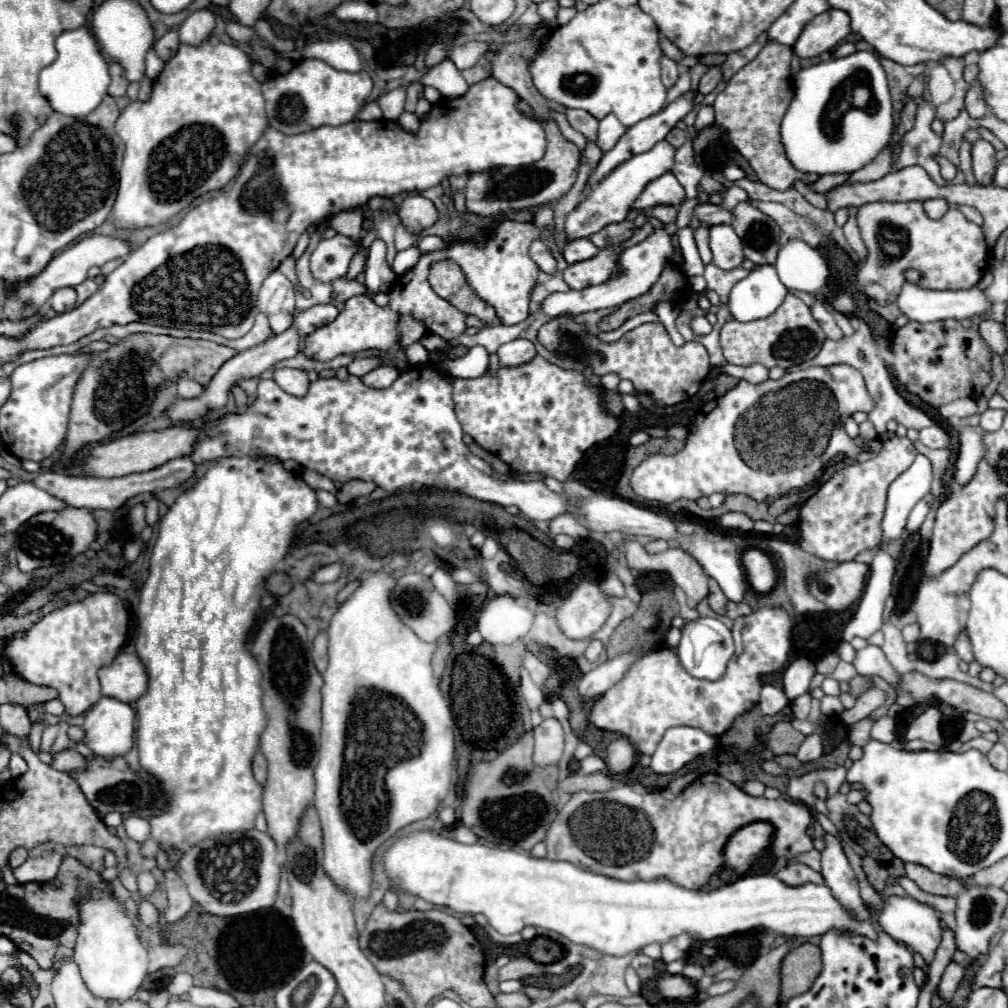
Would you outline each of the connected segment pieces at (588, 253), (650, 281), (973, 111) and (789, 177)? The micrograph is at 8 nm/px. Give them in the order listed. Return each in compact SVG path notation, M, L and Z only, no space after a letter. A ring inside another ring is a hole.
M574 239L574 241L568 241L564 245L564 259L568 263L578 263L578 261L586 261L590 257L596 257L600 253L600 249L590 241L590 239Z
M658 229L652 237L648 237L646 241L626 249L620 259L618 265L614 269L614 273L610 275L610 279L602 285L594 285L594 287L586 287L580 291L566 291L566 293L552 293L544 303L542 303L542 311L548 317L558 317L558 315L566 315L566 313L586 313L586 311L596 311L596 309L604 309L604 307L618 307L634 297L644 295L660 277L664 265L670 261L672 257L672 239L666 235L664 229Z
M974 83L970 87L970 91L966 93L966 111L970 113L972 119L980 119L980 117L984 117L984 115L990 113L988 105L982 99L982 89L980 89L978 83Z
M768 41L754 61L742 67L726 85L726 89L714 101L716 125L730 137L734 149L750 163L758 179L776 191L788 191L796 181L812 185L818 175L796 171L784 155L780 143L780 121L794 97L790 75L792 49L774 41Z

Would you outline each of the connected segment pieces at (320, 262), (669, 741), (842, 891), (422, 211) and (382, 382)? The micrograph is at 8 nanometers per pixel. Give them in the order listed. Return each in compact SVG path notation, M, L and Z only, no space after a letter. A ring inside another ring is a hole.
M346 235L320 239L310 257L310 273L320 283L332 283L346 275L352 257L360 251L360 243Z
M672 727L664 733L656 753L652 755L650 769L654 773L676 773L692 759L706 755L714 745L716 737L710 737L700 729Z
M824 835L826 849L822 851L822 875L824 883L832 889L834 897L848 909L854 911L858 919L868 919L870 913L864 907L864 901L858 891L858 879L842 851L842 845L836 837Z
M412 193L404 199L404 203L398 209L398 215L400 215L402 223L406 225L406 229L412 233L420 233L422 229L430 227L438 219L438 213L436 213L432 201L428 201L426 197L422 197L418 193Z
M376 367L374 371L362 377L362 383L372 389L388 389L398 379L398 375L400 371L394 367Z

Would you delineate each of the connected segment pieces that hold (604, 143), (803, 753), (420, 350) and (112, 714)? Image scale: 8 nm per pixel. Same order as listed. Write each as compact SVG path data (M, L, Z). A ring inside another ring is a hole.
M606 115L606 117L600 121L596 145L598 145L602 151L610 151L624 133L626 133L626 127L618 121L618 117Z
M810 735L806 737L806 741L800 745L798 753L796 753L796 759L802 761L802 763L808 763L808 761L814 761L822 755L822 741L820 741L820 735Z
M420 341L406 347L406 357L410 365L424 365L426 363L426 349Z
M102 697L84 719L86 745L100 757L126 755L132 747L134 709L114 697Z

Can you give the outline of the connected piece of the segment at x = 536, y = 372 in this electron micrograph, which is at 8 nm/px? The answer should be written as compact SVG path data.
M534 357L530 363L520 367L500 367L498 375L490 371L478 379L454 379L454 407L462 431L468 433L480 447L496 453L514 471L522 473L544 473L558 481L566 481L586 449L612 437L618 429L618 419L606 415L600 407L598 377L584 381L582 373L560 369L542 357Z

